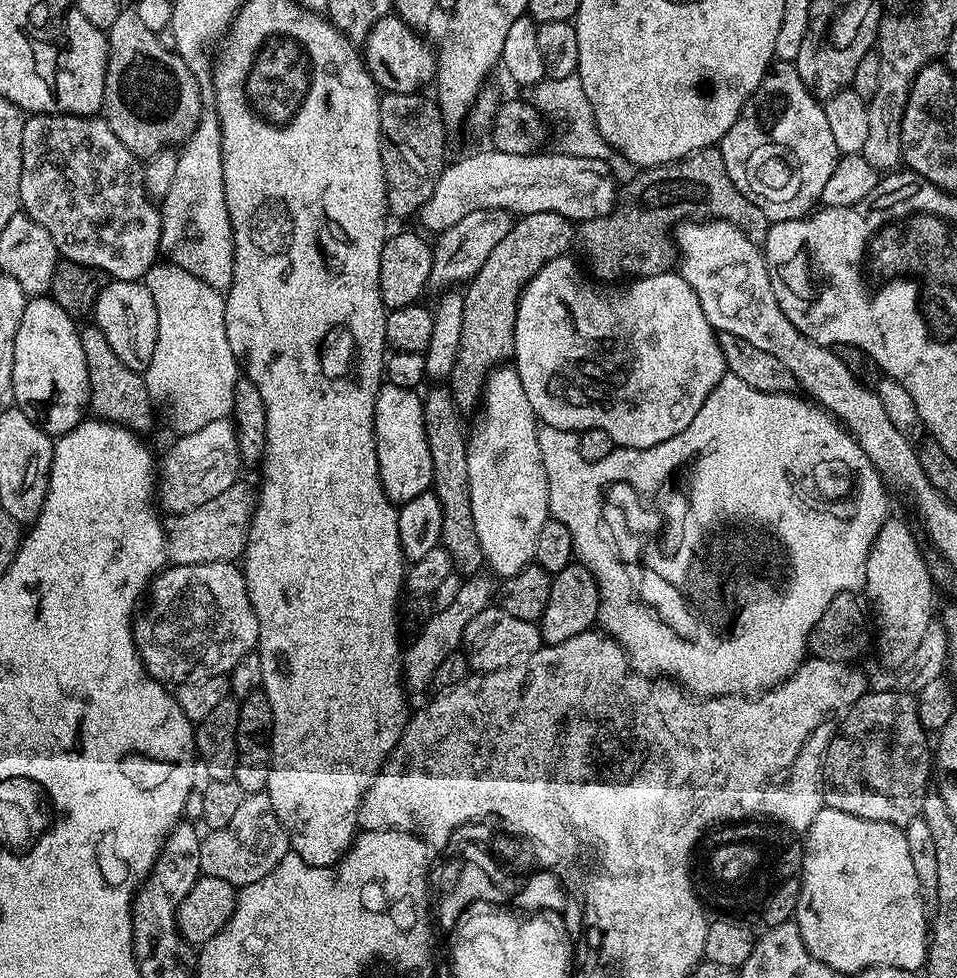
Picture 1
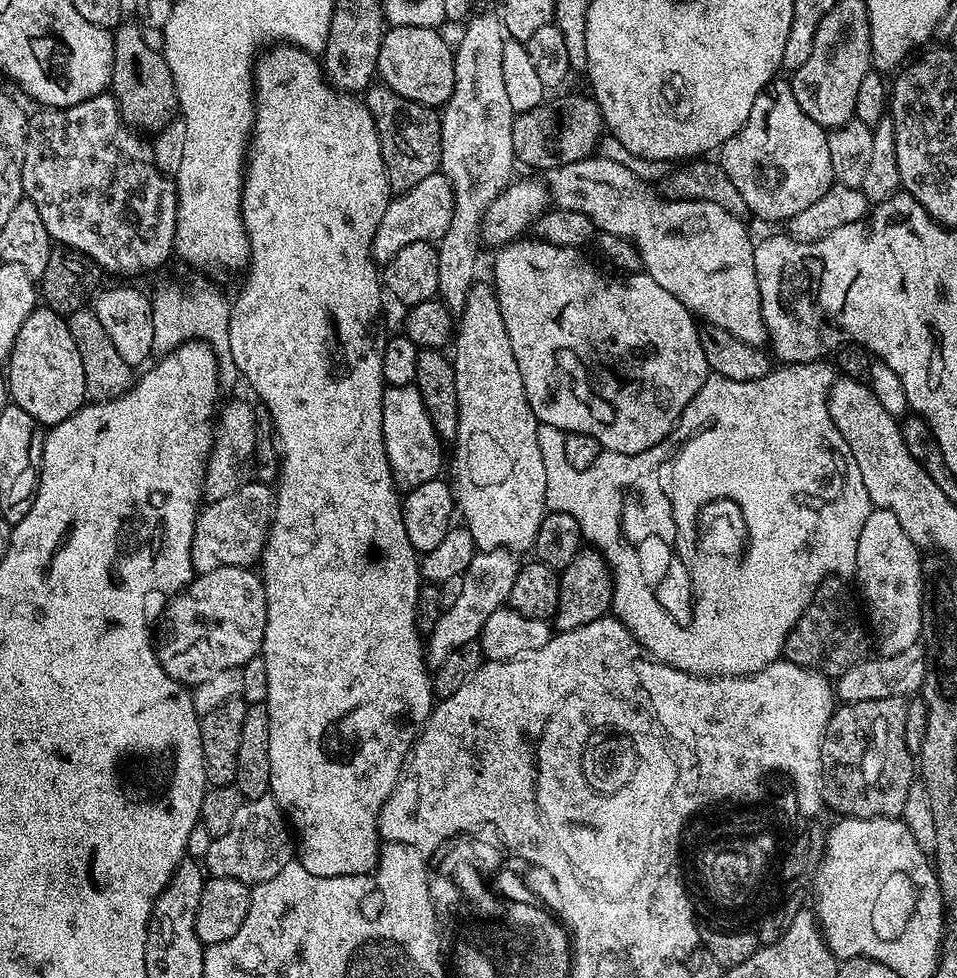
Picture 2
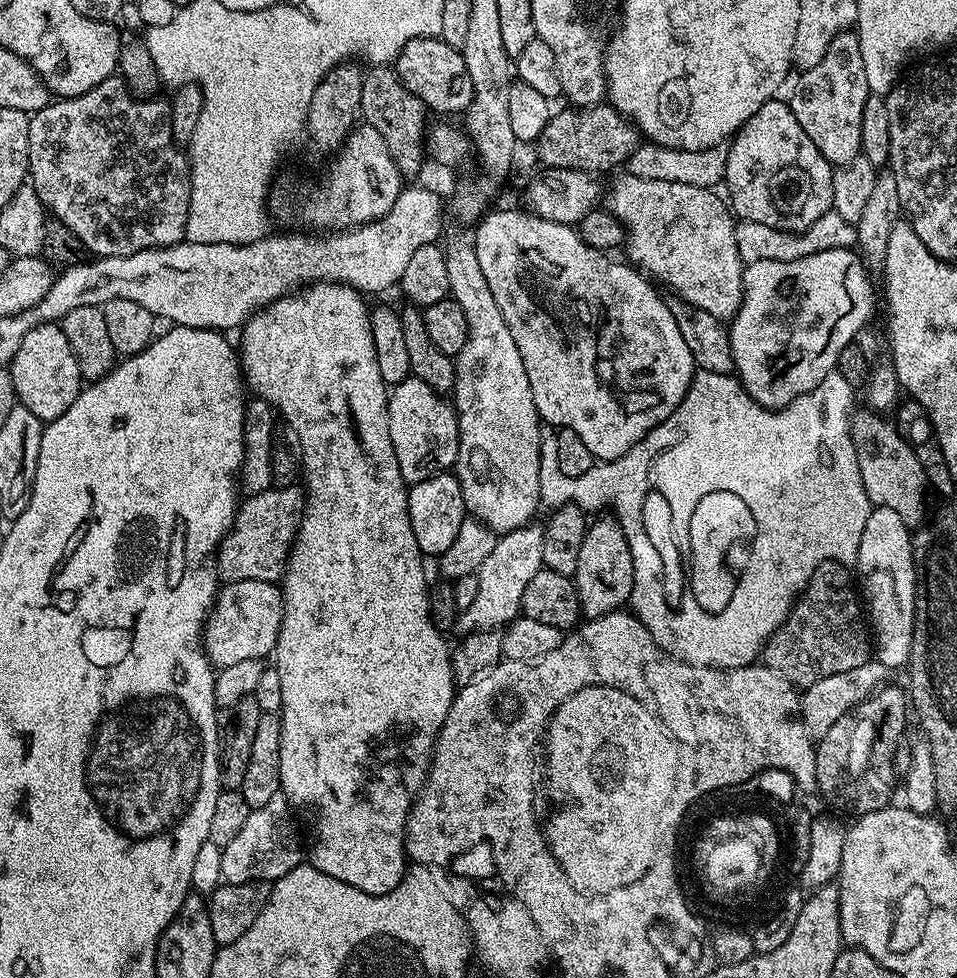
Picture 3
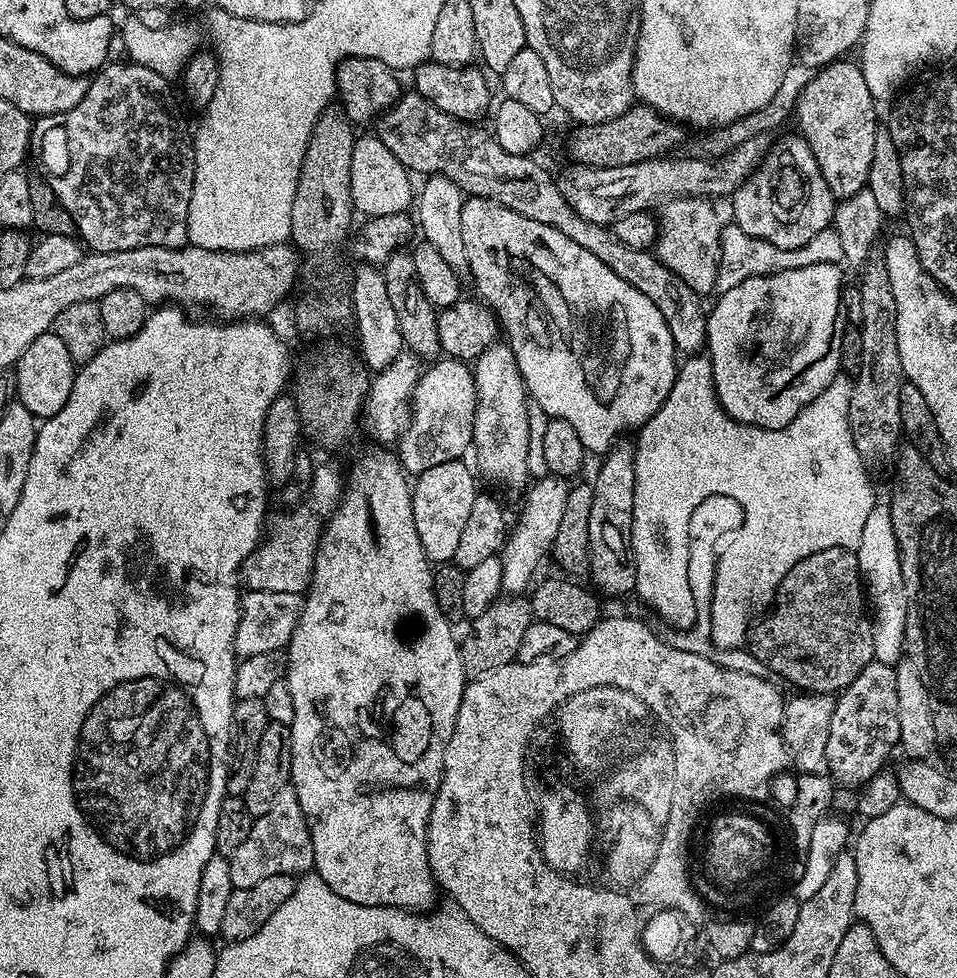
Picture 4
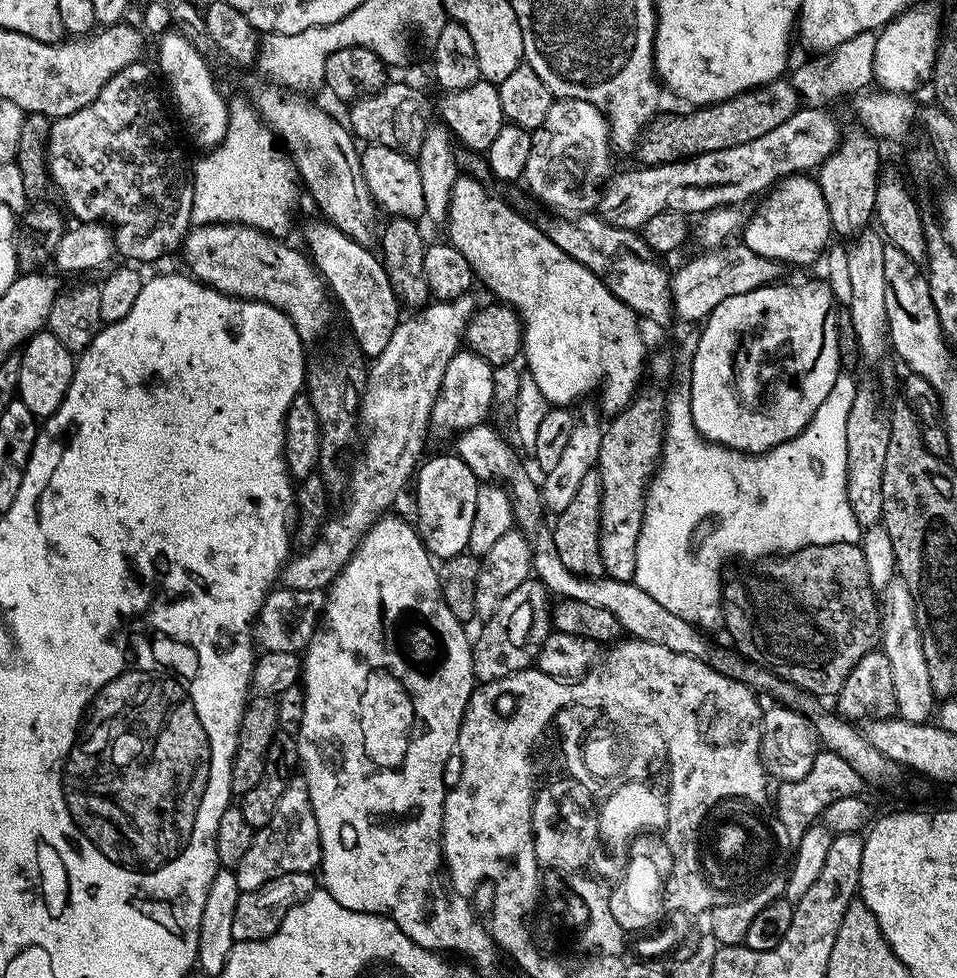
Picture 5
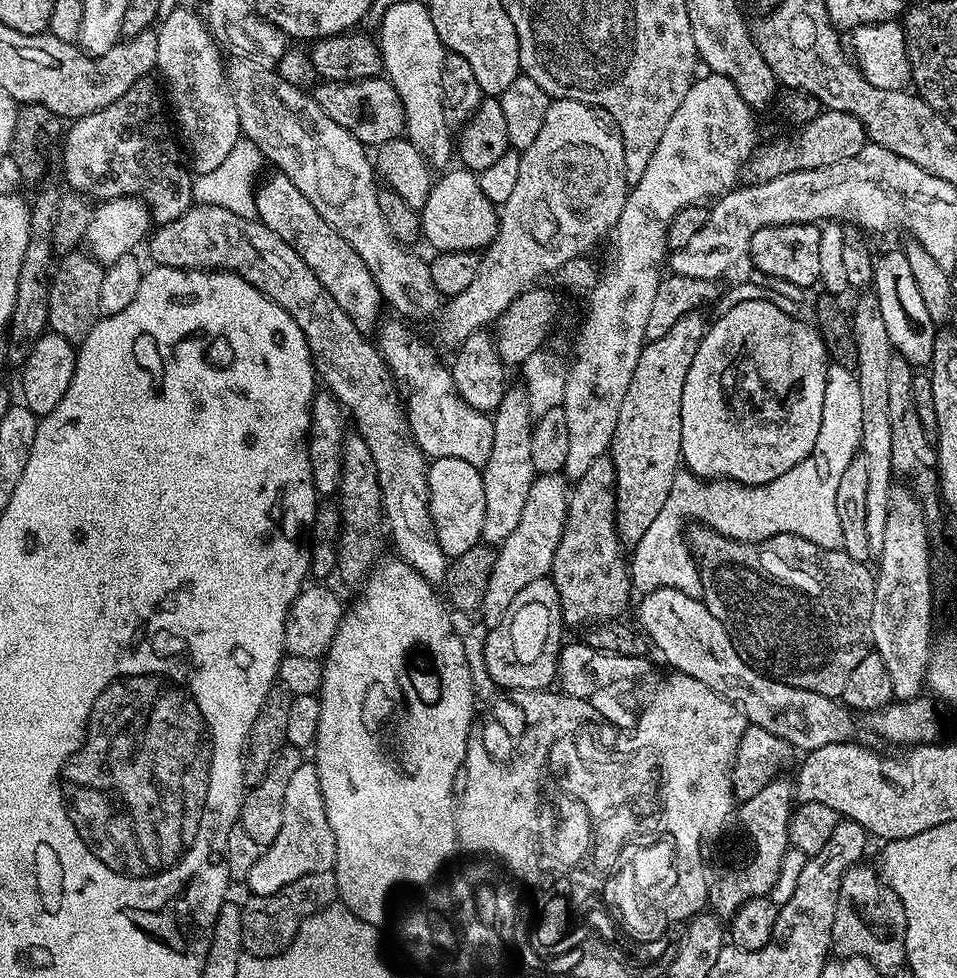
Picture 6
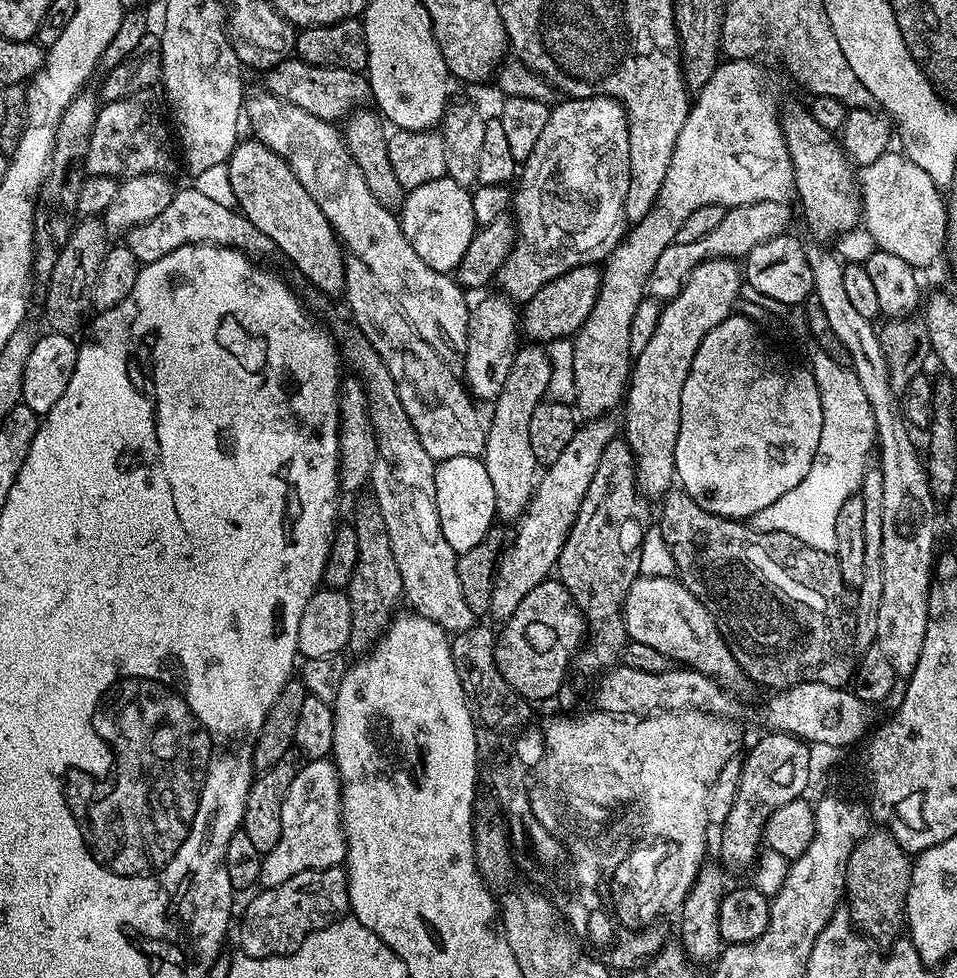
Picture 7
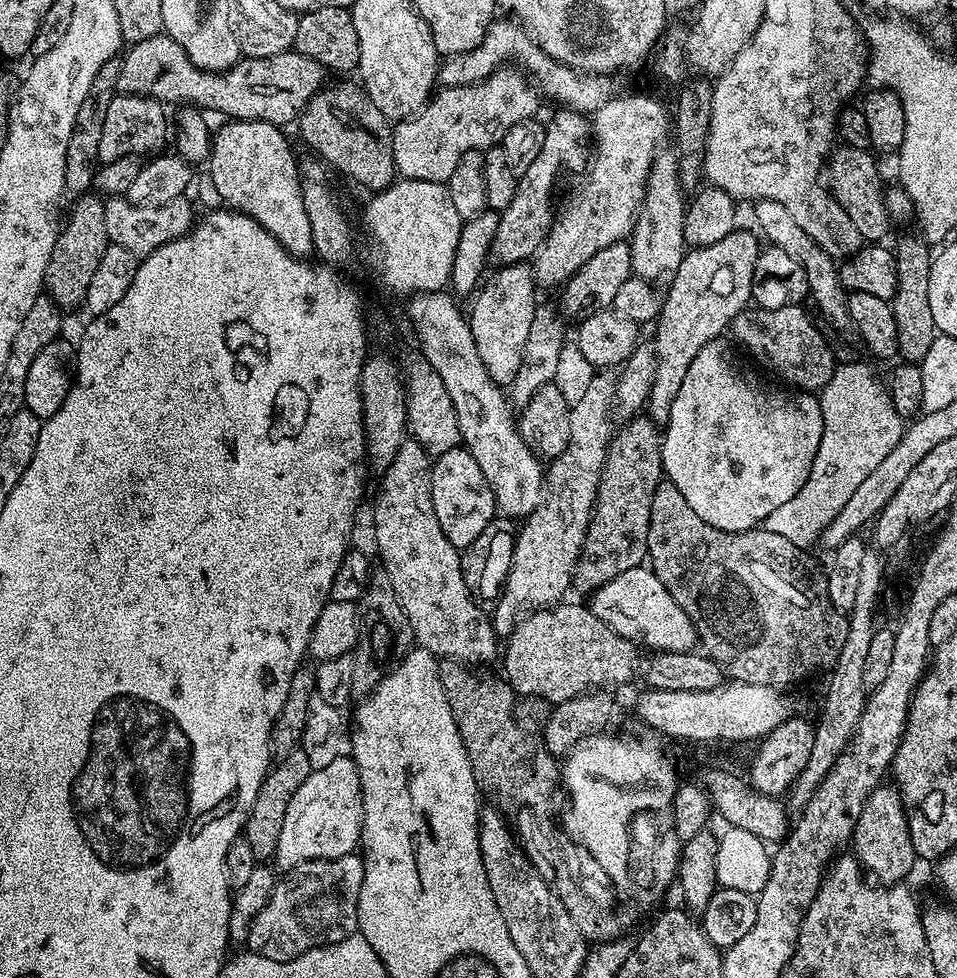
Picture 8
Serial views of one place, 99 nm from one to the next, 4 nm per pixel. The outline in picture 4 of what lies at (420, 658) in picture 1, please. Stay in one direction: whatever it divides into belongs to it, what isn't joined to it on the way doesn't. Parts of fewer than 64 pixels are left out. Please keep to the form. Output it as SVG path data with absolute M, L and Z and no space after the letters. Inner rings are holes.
M544 474L537 484L532 482L527 485L528 497L524 500L524 513L517 524L511 525L503 549L499 553L502 562L502 589L505 593L523 593L523 588L527 589L533 583L532 575L539 570L544 554L549 553L554 542L554 534L558 534L562 513L566 510L569 487L569 481L565 477L551 474Z

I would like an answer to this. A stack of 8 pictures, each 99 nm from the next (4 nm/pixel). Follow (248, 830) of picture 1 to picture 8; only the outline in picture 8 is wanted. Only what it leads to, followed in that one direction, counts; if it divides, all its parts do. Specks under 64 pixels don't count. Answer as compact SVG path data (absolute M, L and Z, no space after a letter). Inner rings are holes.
M351 755L334 758L334 762L326 766L313 768L310 778L298 786L294 798L290 798L290 806L286 806L282 834L278 834L275 867L291 870L302 862L337 860L353 855L360 843L363 817L360 775Z

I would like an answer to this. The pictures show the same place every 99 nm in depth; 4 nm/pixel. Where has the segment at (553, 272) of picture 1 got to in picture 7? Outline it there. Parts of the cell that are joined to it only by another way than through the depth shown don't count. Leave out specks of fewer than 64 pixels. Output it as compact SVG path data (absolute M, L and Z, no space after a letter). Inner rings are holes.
M445 174L426 186L411 189L405 195L404 204L398 210L400 226L410 246L435 272L455 273L466 246L474 238L478 227L472 205L472 192Z

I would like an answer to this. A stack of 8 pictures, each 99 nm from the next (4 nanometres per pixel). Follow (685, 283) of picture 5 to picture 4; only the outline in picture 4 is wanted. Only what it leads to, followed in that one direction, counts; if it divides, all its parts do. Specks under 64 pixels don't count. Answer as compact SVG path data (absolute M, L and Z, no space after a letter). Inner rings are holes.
M728 222L720 230L720 261L718 262L718 274L716 275L715 291L717 293L730 290L738 286L738 282L746 282L746 278L755 276L769 276L778 274L782 270L802 270L802 266L814 266L815 264L839 265L844 260L842 250L842 238L838 238L835 227L823 228L806 246L797 248L779 248L762 238L754 238L743 232L734 222Z

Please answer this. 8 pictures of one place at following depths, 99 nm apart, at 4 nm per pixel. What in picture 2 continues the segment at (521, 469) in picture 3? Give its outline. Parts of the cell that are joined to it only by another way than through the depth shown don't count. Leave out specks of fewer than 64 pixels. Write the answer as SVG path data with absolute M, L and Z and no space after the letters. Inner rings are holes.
M473 283L470 294L466 298L466 306L458 314L458 329L454 334L454 348L456 344L456 356L454 363L456 366L456 385L458 386L458 434L454 441L456 447L456 480L454 479L454 500L464 511L463 523L468 529L468 533L474 538L477 549L481 552L506 548L509 552L523 554L531 549L536 542L538 526L542 526L546 515L544 503L546 502L546 466L544 465L544 452L538 450L538 430L537 418L532 413L530 402L526 398L526 390L522 386L522 374L518 370L518 362L514 358L514 350L510 346L510 338L506 334L506 322L502 322L502 310L498 306L495 287L491 283Z

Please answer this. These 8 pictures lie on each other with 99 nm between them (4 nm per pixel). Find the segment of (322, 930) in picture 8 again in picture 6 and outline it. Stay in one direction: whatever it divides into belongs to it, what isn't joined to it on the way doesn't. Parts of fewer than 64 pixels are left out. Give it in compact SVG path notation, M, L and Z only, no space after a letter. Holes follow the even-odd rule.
M315 872L298 878L298 882L290 882L290 886L282 886L269 896L249 895L241 907L243 951L250 956L274 956L288 947L300 928L300 923L329 907L337 899L336 874L331 872Z

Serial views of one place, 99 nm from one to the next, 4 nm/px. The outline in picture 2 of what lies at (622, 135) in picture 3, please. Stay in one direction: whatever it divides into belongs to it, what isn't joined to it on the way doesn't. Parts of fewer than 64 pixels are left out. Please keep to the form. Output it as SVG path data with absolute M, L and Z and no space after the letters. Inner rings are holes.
M568 96L561 104L543 102L528 112L513 115L514 154L521 165L547 170L585 160L597 151L605 131L604 119L595 100L584 96Z

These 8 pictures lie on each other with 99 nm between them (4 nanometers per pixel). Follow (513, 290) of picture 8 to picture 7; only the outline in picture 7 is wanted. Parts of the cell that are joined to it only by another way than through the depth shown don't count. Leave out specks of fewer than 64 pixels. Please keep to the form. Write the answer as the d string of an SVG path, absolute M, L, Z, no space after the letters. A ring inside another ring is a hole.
M503 294L488 296L471 305L468 313L468 337L466 354L462 365L462 380L467 390L477 401L495 402L502 394L502 385L510 374L514 354L518 347L518 308ZM480 399L480 400L479 400Z

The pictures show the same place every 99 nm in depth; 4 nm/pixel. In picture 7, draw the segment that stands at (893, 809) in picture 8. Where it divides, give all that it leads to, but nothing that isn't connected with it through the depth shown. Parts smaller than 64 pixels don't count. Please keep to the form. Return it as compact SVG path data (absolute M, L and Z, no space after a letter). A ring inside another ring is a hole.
M872 830L856 843L854 854L850 854L850 862L846 862L844 896L848 916L861 936L867 936L877 945L888 946L901 935L911 877L912 860L909 853L898 846L890 833Z

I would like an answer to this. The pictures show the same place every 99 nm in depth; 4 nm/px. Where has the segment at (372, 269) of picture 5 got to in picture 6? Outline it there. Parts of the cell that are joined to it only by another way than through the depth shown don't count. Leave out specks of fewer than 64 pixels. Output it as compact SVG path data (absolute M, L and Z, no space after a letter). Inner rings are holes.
M265 175L256 185L255 219L274 230L274 234L278 234L278 238L282 238L282 242L286 242L286 246L290 246L290 250L294 250L294 254L298 254L298 258L302 258L306 266L314 270L318 282L330 290L330 298L334 298L334 302L338 302L338 306L350 314L350 322L354 322L360 332L371 333L382 320L382 297L378 282L374 282L374 274L366 270L366 262L354 254L350 242L346 242L346 238L342 238L342 234L338 234L338 230L334 230L330 222L326 222L326 218L314 210L314 206L310 206L310 201L302 195L298 186L290 182L290 178L271 175Z

